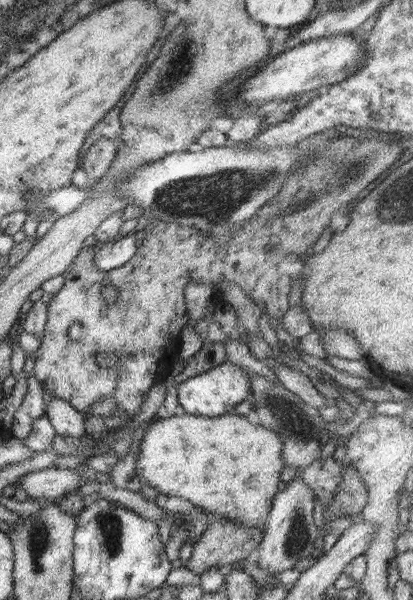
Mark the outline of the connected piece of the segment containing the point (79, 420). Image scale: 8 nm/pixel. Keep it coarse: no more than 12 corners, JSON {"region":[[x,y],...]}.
{"region":[[53,397],[45,416],[56,435],[85,436],[85,416]]}

